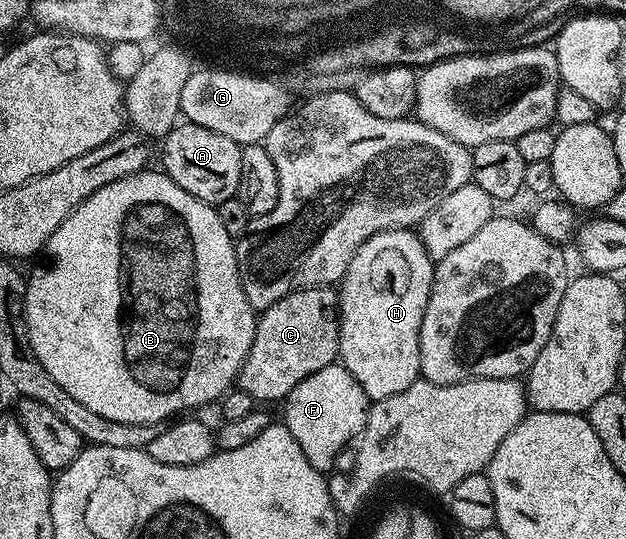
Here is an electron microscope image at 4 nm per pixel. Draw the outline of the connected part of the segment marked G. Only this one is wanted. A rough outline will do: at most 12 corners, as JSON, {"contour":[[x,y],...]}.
{"contour":[[198,69],[181,116],[237,145],[265,142],[290,93],[254,71]]}

